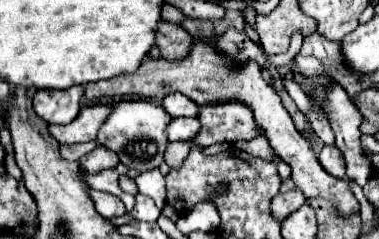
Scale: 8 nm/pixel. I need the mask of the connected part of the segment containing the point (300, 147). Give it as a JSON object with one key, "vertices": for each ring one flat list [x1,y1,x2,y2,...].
{"vertices":[[193,45,189,55,185,55,183,59,177,61,169,61,169,59,153,59,153,57,145,57,143,63,139,65,137,71,133,71,131,75,117,75,111,77,107,81,95,81,95,83,87,83,85,87,85,97,89,99,97,99,97,97,121,97,121,95,139,95,139,97,147,97,153,101,161,101,165,95,169,93,183,93,187,95,191,101,195,101,197,105,203,103,217,103,217,101,225,101,225,99,237,99,243,101,245,105,249,105,253,109,255,121,257,125,263,127,269,145,273,147,273,151,291,165,291,179,293,183,303,191,305,199,325,199,331,201,339,215,347,217,353,213,359,213,359,203,355,199,355,195,351,193,349,185,345,179,335,179,331,177,321,163,317,161,309,141,295,129,289,113,285,111,285,107,281,105,279,95,275,93,275,89,261,77,261,69,255,61,247,61,245,67,237,69,229,59,221,57,211,45]]}

